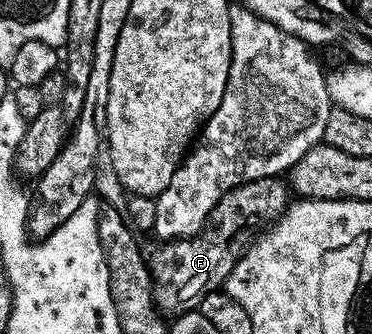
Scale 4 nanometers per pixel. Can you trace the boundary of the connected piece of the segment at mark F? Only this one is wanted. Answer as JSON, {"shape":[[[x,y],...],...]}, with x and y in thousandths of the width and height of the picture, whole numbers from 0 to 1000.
{"shape":[[[745,530],[661,545],[616,569],[578,611],[554,650],[551,683],[530,701],[438,722],[435,740],[398,772],[403,832],[414,841],[414,907],[427,931],[446,946],[476,943],[519,907],[511,904],[519,892],[532,898],[556,874],[583,871],[664,740],[769,638],[769,581],[772,548]]]}

